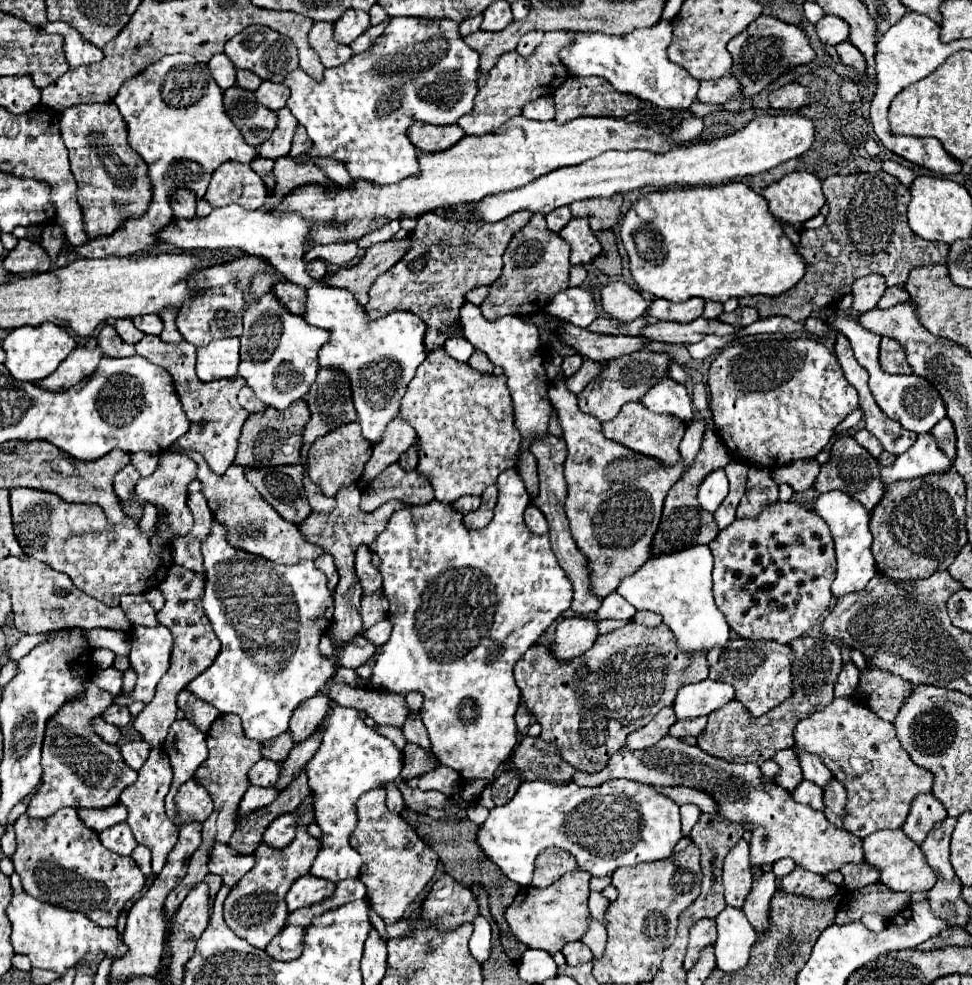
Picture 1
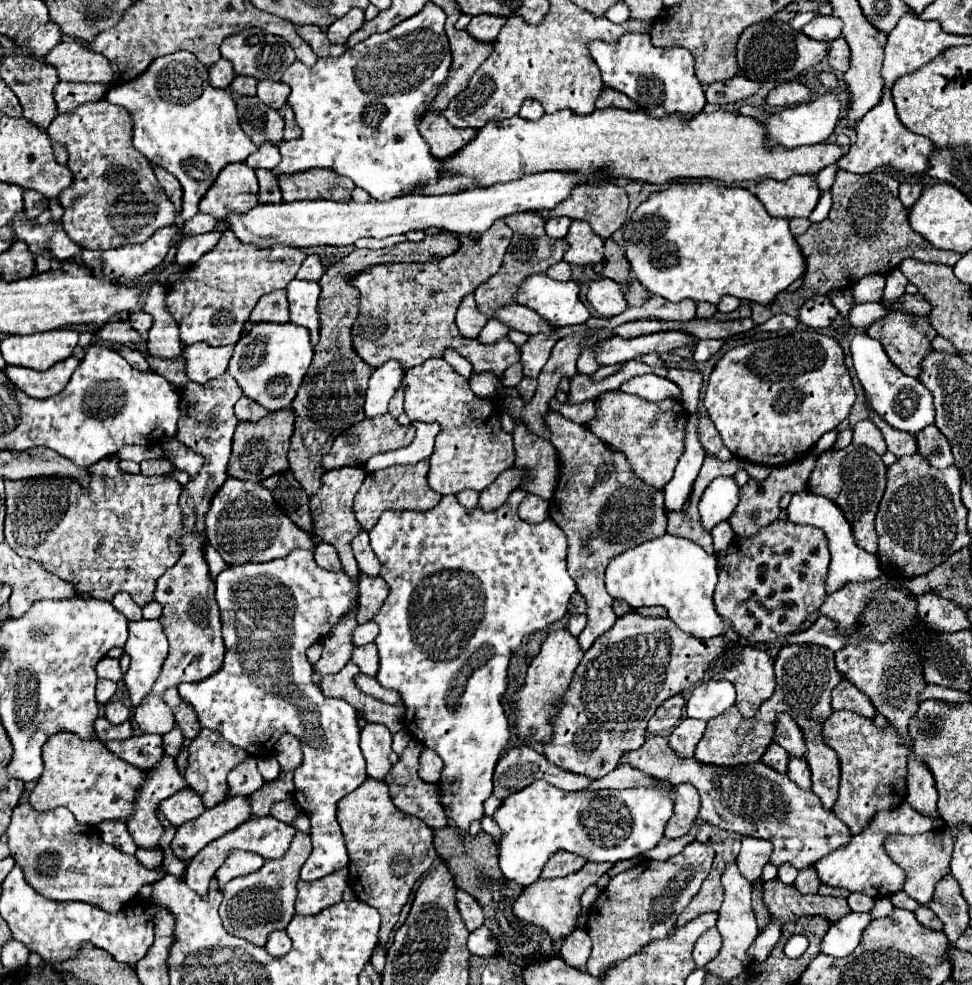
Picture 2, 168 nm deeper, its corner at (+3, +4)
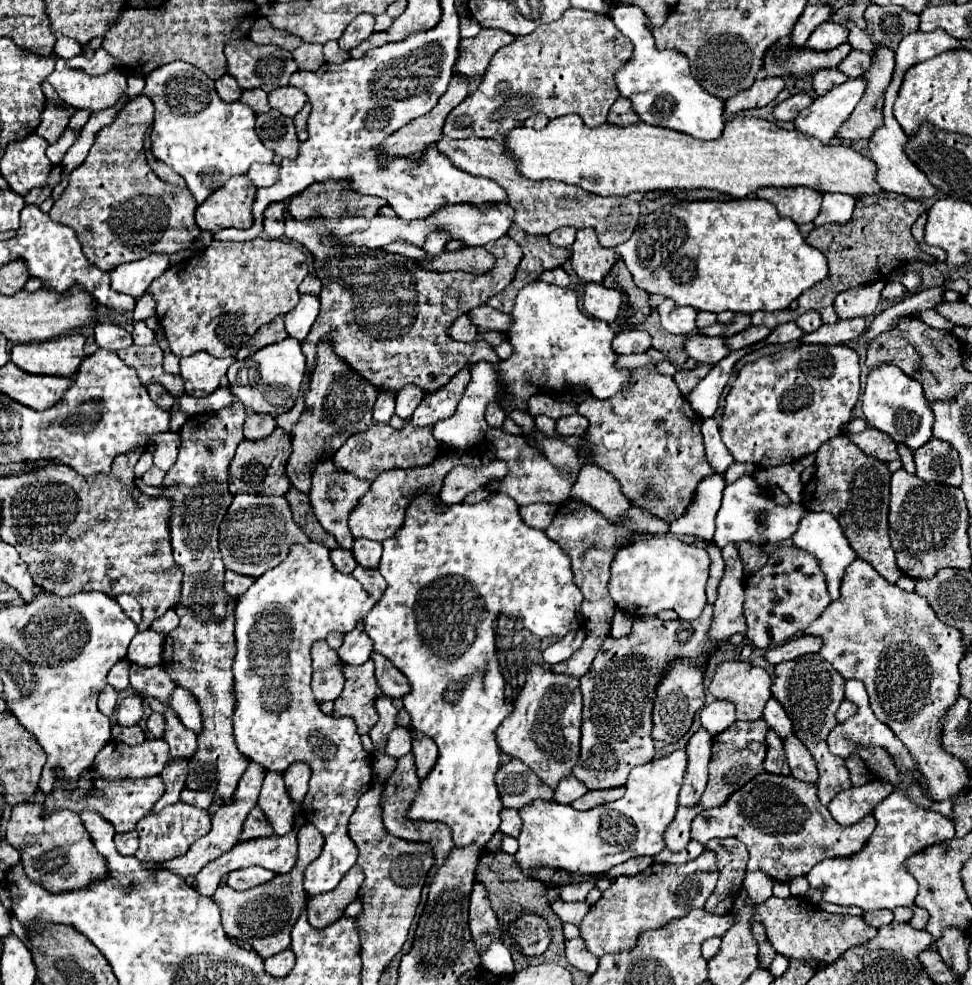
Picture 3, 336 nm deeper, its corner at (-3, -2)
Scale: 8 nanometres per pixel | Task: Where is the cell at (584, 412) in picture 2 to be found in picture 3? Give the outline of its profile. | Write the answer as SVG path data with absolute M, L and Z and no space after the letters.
M572 414L572 416L562 416L556 420L556 430L562 436L584 436L588 428L588 420L580 414Z

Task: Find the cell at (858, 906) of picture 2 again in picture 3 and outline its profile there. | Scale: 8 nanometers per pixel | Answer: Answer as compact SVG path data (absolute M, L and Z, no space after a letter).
M872 910L872 912L864 912L862 916L870 926L876 926L876 928L880 928L884 924L890 924L894 920L892 910Z

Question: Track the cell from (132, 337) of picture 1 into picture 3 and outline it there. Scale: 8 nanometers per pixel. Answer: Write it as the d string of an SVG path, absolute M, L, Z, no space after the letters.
M98 324L94 328L94 334L96 334L96 344L104 350L116 352L132 344L132 336L122 326L116 326L116 324Z

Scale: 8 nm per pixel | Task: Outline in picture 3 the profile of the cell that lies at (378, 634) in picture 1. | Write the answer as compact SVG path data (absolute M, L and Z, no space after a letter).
M352 630L344 636L344 644L340 646L338 650L340 654L340 660L344 664L354 664L354 666L360 666L364 664L370 654L372 654L372 638L364 636L362 630Z

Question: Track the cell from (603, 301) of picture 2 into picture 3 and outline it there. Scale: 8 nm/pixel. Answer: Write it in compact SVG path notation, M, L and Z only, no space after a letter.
M590 282L586 284L586 292L584 292L584 310L604 322L614 322L618 318L622 306L622 294L618 290L606 288L604 284L596 284Z

